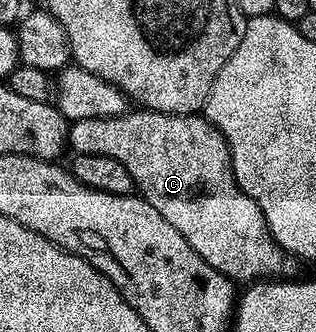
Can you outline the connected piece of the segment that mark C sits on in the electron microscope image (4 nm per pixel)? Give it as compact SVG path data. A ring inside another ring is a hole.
M127 109L117 116L93 116L70 124L67 142L75 155L108 155L113 161L121 161L129 169L134 190L142 199L202 257L213 269L229 280L250 285L256 281L271 281L287 267L289 256L271 238L263 214L245 192L235 184L231 172L231 151L223 134L211 124L211 120L199 113L167 115L163 111Z

